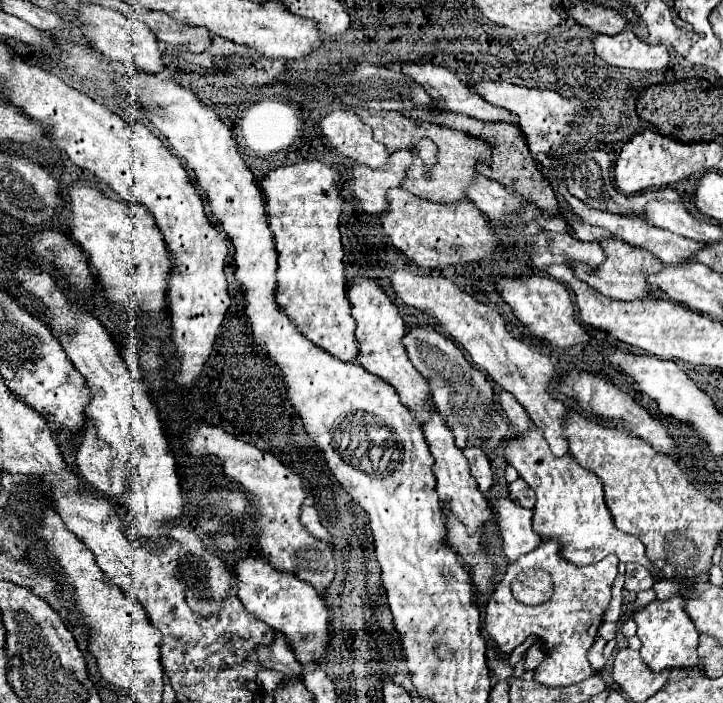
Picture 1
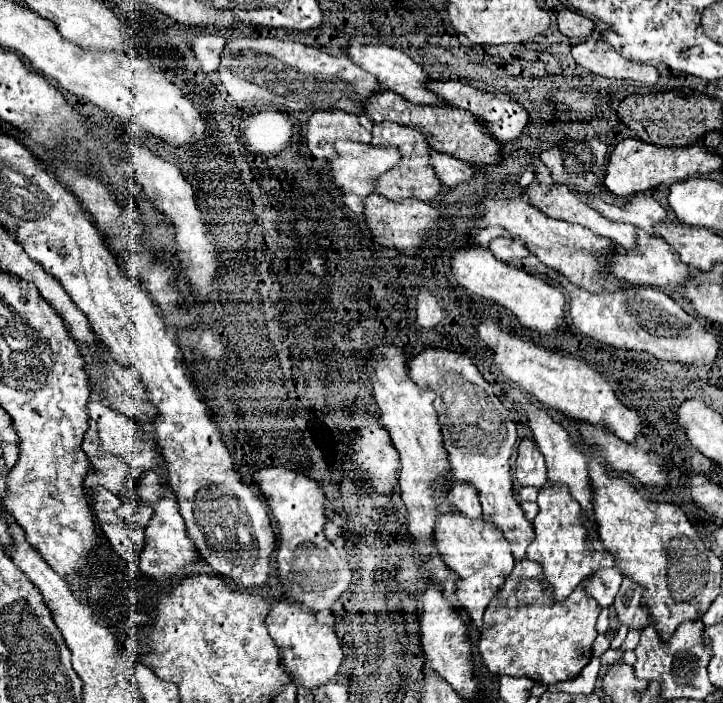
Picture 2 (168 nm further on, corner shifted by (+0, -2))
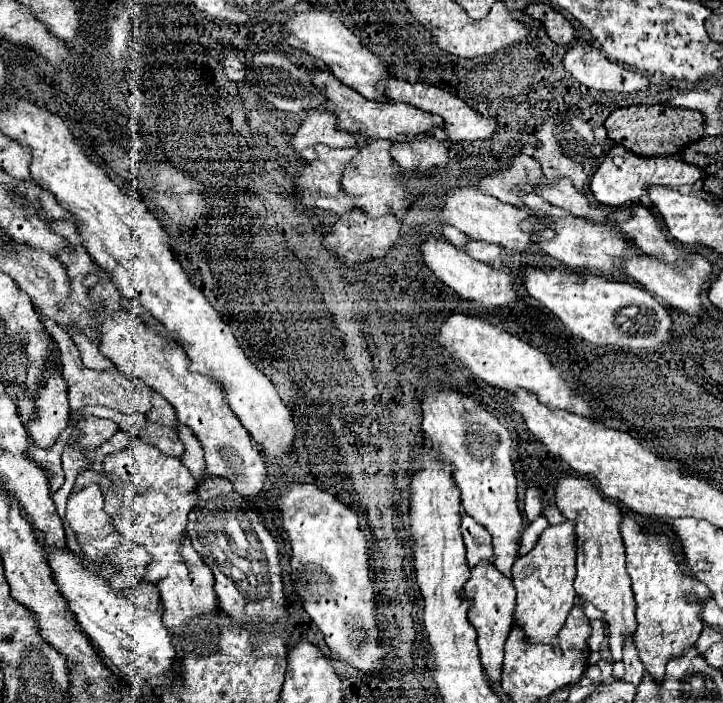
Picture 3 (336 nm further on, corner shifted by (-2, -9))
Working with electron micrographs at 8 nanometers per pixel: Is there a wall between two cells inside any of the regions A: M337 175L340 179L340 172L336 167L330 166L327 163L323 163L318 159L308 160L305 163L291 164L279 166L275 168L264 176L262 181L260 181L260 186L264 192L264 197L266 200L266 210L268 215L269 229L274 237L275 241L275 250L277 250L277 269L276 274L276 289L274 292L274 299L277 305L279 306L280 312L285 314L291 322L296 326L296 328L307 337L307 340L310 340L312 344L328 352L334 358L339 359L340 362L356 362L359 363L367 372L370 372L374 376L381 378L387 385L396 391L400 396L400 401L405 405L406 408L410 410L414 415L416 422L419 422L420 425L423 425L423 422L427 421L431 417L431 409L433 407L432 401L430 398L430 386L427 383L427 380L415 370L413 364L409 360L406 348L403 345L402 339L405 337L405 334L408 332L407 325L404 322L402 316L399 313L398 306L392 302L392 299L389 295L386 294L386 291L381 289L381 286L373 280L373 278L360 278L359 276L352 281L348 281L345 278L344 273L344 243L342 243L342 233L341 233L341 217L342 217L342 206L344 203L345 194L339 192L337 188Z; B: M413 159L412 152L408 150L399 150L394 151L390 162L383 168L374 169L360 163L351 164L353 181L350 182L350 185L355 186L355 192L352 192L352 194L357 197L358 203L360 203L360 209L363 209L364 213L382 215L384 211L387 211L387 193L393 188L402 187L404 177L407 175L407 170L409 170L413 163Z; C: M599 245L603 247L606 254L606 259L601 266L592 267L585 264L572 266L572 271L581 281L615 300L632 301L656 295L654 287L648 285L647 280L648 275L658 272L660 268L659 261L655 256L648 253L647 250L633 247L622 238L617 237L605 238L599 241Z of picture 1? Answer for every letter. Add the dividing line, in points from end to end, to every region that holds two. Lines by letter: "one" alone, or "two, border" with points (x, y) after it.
A: two, border (349, 282), (345, 292), (355, 320), (354, 336), (359, 350), (355, 361)
B: one
C: one

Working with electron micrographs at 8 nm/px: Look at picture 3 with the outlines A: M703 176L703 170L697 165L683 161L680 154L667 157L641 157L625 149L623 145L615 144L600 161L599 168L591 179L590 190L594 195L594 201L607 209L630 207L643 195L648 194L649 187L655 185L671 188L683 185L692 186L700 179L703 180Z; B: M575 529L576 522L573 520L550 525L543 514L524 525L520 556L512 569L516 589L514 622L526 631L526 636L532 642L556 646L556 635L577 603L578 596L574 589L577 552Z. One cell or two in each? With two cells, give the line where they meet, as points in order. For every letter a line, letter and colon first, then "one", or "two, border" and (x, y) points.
A: one
B: two, border (549, 525), (540, 533), (534, 545), (525, 554), (520, 556)

